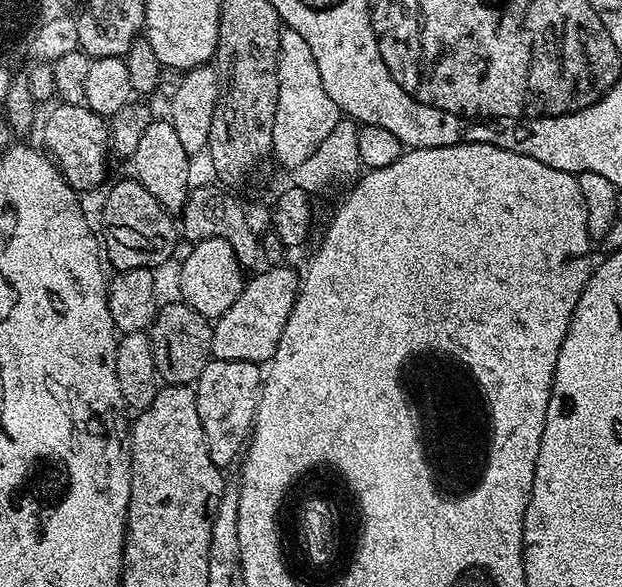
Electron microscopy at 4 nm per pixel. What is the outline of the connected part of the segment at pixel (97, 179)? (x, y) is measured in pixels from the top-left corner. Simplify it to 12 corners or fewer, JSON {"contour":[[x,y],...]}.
{"contour":[[59,102],[42,147],[69,186],[105,178],[108,123],[86,103]]}

